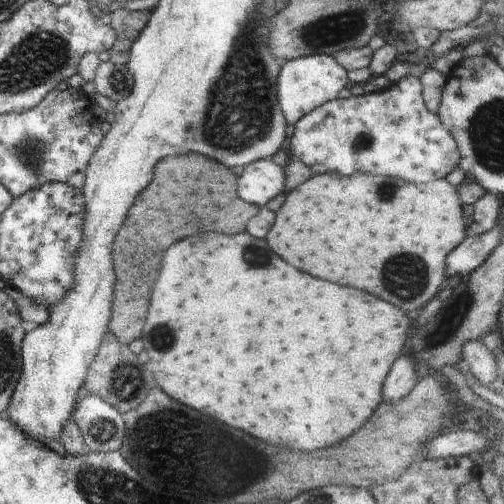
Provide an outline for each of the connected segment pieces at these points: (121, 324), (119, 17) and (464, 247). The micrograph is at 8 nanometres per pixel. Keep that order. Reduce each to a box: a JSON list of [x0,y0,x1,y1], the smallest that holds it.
[[109,153,260,345],[109,9,151,65],[446,226,501,281]]

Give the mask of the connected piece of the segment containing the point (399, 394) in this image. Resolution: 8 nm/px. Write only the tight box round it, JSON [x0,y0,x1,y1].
[384,356,416,402]

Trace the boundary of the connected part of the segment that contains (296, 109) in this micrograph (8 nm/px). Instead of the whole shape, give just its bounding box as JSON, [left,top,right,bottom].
[277,54,349,125]

